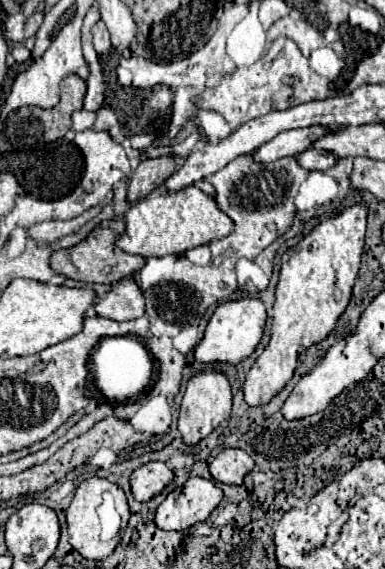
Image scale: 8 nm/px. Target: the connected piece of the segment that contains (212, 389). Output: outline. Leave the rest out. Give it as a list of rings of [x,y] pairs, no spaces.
[[[203,371],[197,373],[187,383],[187,391],[181,401],[179,409],[179,433],[183,437],[183,443],[195,445],[201,439],[205,439],[221,421],[225,421],[231,413],[231,387],[223,373],[217,371]]]

